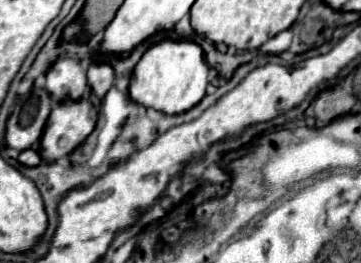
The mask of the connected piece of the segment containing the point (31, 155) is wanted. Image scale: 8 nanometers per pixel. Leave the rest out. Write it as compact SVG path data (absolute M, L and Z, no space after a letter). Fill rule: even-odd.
M25 149L21 155L19 155L19 163L21 165L27 165L27 167L37 167L41 163L41 157L37 155L37 151L33 149Z

